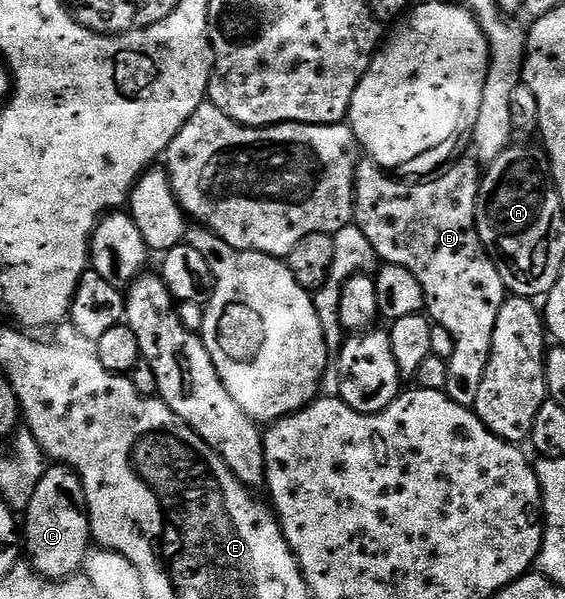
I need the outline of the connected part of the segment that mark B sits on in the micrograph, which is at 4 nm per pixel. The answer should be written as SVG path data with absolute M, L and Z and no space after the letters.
M469 156L429 182L399 182L396 178L399 177L384 171L371 160L361 161L357 165L354 224L365 234L381 263L410 268L410 272L418 276L427 317L435 325L446 328L454 340L454 356L448 358L448 379L444 393L454 400L454 404L475 407L494 340L494 324L498 324L498 312L506 297L504 281L496 262L486 252L478 236L476 205L482 181L481 163Z

